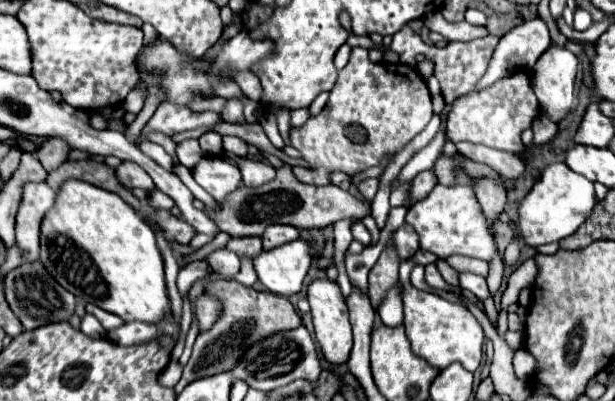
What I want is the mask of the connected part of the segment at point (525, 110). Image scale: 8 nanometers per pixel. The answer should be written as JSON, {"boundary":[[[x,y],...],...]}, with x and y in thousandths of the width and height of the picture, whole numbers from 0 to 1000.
{"boundary":[[[836,185],[810,200],[803,214],[784,224],[784,229],[764,229],[751,244],[745,244],[735,259],[735,279],[728,294],[728,349],[732,354],[771,354],[787,359],[810,374],[836,374],[846,379],[852,369],[846,349],[846,329],[865,314],[865,299],[875,284],[875,249],[868,229],[862,224],[862,204],[852,185]]]}

